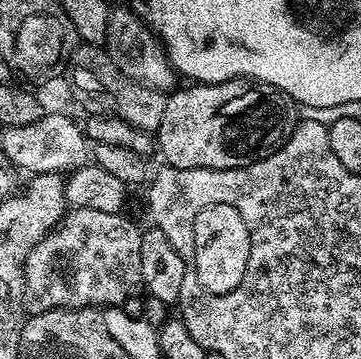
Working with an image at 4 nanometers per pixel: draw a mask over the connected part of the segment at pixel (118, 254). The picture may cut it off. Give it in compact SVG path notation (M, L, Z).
M73 207L71 210L65 214L64 218L60 220L59 223L56 224L55 227L52 228L51 231L45 235L42 241L38 241L38 245L34 245L30 249L30 253L26 257L26 261L24 262L24 301L29 312L35 313L38 311L53 311L54 309L58 309L59 307L95 307L97 309L103 308L105 305L120 305L125 301L124 298L127 297L128 294L131 293L135 287L139 288L141 286L140 274L142 273L142 231L141 228L136 228L134 224L131 223L130 220L127 219L127 214L121 213L115 215L114 213L102 213L98 209L82 209L81 207Z

